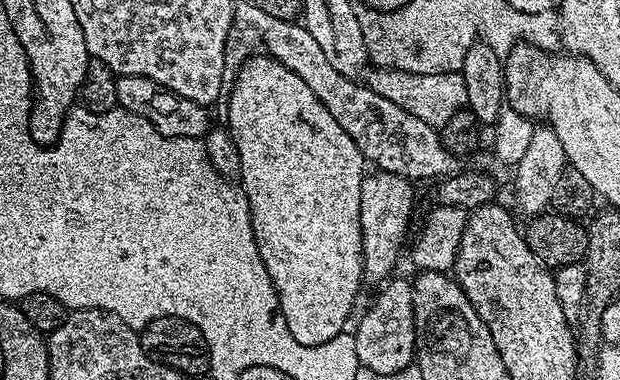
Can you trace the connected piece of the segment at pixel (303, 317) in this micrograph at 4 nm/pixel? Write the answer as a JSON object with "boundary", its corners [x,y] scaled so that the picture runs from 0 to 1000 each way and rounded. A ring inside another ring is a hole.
{"boundary":[[[419,137],[415,153],[400,153],[381,195],[374,250],[368,258],[365,339],[384,389],[390,492],[416,642],[416,674],[435,716],[435,737],[468,863],[468,884],[489,911],[526,905],[556,866],[574,771],[587,732],[584,684],[584,611],[581,608],[581,508],[590,455],[590,418],[577,379],[558,358],[558,337],[532,305],[532,295],[500,242],[487,200],[474,200],[468,179],[448,168]]]}

